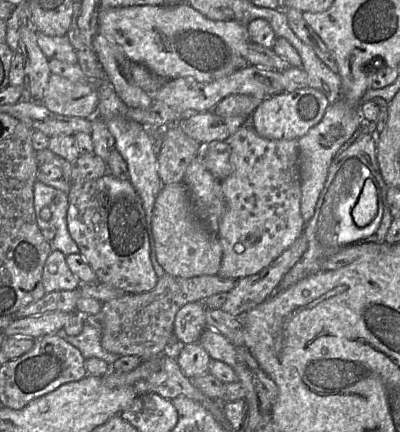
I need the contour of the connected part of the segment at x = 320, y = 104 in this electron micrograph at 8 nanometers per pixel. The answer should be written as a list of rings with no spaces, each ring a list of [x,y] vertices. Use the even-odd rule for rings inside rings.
[[[309,86],[292,92],[284,91],[265,98],[251,114],[248,124],[266,139],[298,139],[320,122],[329,105],[330,102],[321,91]]]

